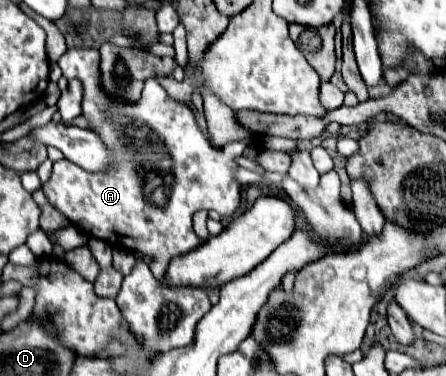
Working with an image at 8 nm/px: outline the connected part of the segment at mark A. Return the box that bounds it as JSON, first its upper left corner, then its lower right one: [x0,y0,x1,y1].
[42,48,244,278]

